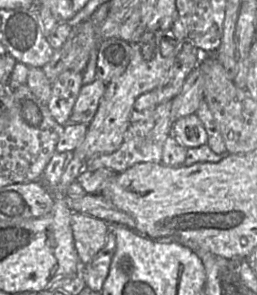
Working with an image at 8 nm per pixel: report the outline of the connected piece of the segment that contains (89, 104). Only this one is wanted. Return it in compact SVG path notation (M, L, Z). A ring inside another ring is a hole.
M95 79L93 82L81 86L70 115L70 123L79 123L87 126L90 124L106 86L107 83L100 79Z

